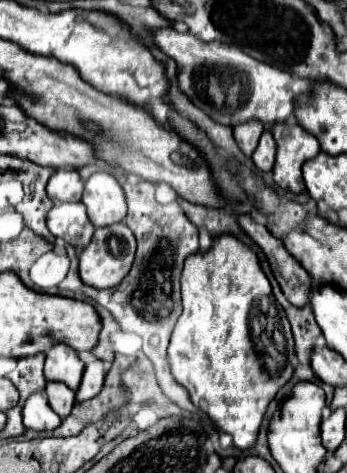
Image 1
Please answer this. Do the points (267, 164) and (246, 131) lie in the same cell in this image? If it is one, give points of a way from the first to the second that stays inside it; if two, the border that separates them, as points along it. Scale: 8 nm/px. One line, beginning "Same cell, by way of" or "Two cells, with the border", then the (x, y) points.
Two cells, with the border (250, 158), (253, 155), (255, 148), (257, 148), (261, 134), (264, 132), (264, 129), (266, 127)

